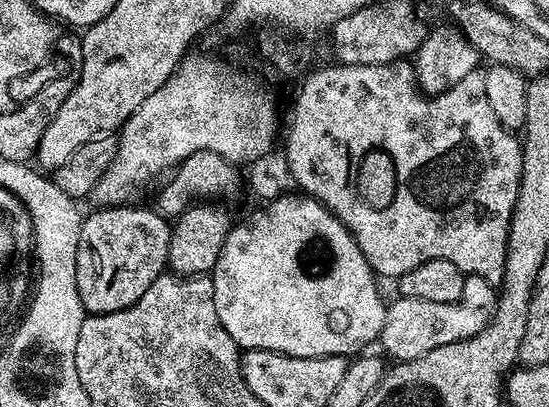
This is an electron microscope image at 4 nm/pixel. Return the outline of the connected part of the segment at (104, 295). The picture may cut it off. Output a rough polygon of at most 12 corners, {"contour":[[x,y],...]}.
{"contour":[[98,208],[76,242],[87,313],[132,307],[167,271],[171,221]]}

